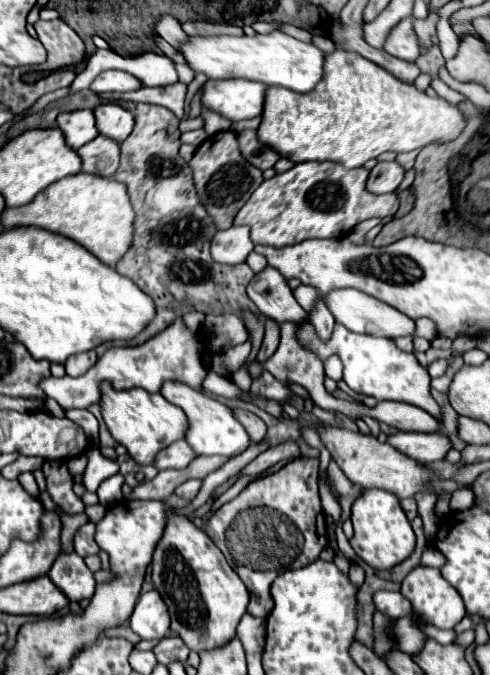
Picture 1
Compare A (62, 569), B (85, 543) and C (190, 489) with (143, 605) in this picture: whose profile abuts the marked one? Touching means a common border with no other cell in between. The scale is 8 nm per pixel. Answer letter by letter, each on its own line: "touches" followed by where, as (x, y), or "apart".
A: apart
B: apart
C: apart

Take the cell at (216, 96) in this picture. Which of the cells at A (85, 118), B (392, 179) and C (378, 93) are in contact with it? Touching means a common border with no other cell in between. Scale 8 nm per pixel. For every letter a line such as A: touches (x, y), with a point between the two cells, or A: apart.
A: apart
B: apart
C: touches (264, 101)

